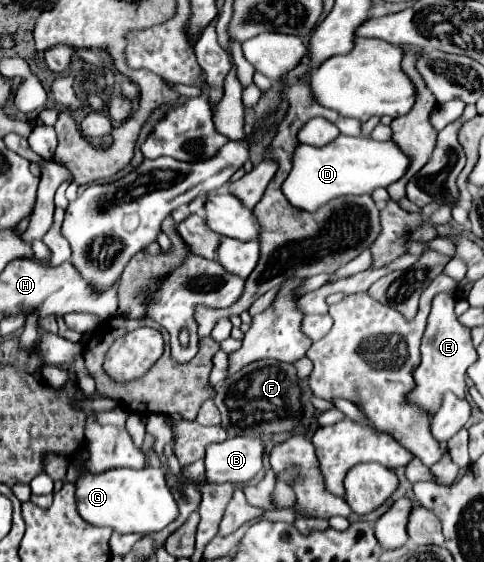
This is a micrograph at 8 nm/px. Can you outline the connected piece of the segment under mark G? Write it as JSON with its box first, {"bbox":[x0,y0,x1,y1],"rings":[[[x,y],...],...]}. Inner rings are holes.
{"bbox":[77,469,179,533],"rings":[[[111,469],[101,475],[85,473],[77,481],[79,515],[93,525],[105,525],[119,533],[159,533],[179,517],[177,501],[165,485],[163,469]]]}

